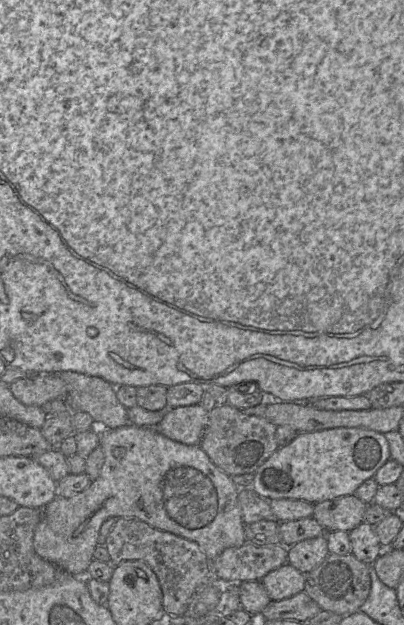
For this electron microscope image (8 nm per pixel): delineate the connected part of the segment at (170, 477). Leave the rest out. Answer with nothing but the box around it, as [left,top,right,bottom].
[33,424,246,577]

